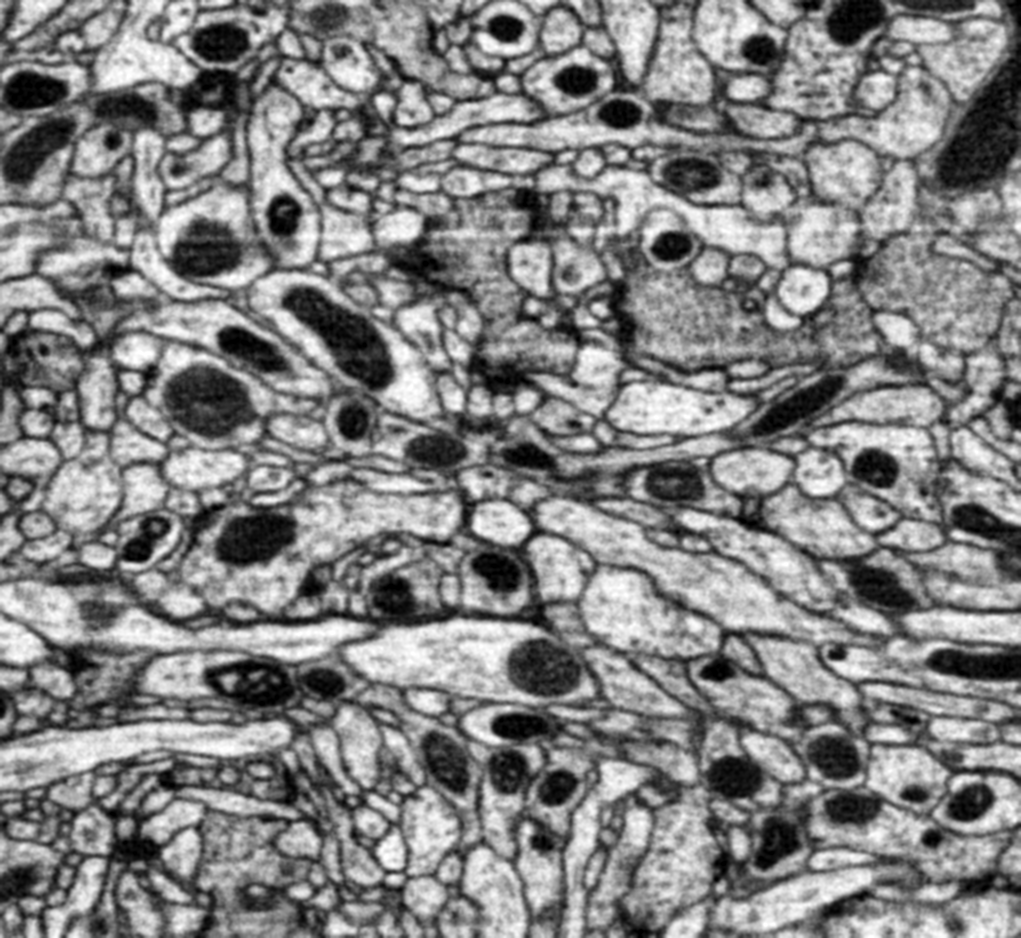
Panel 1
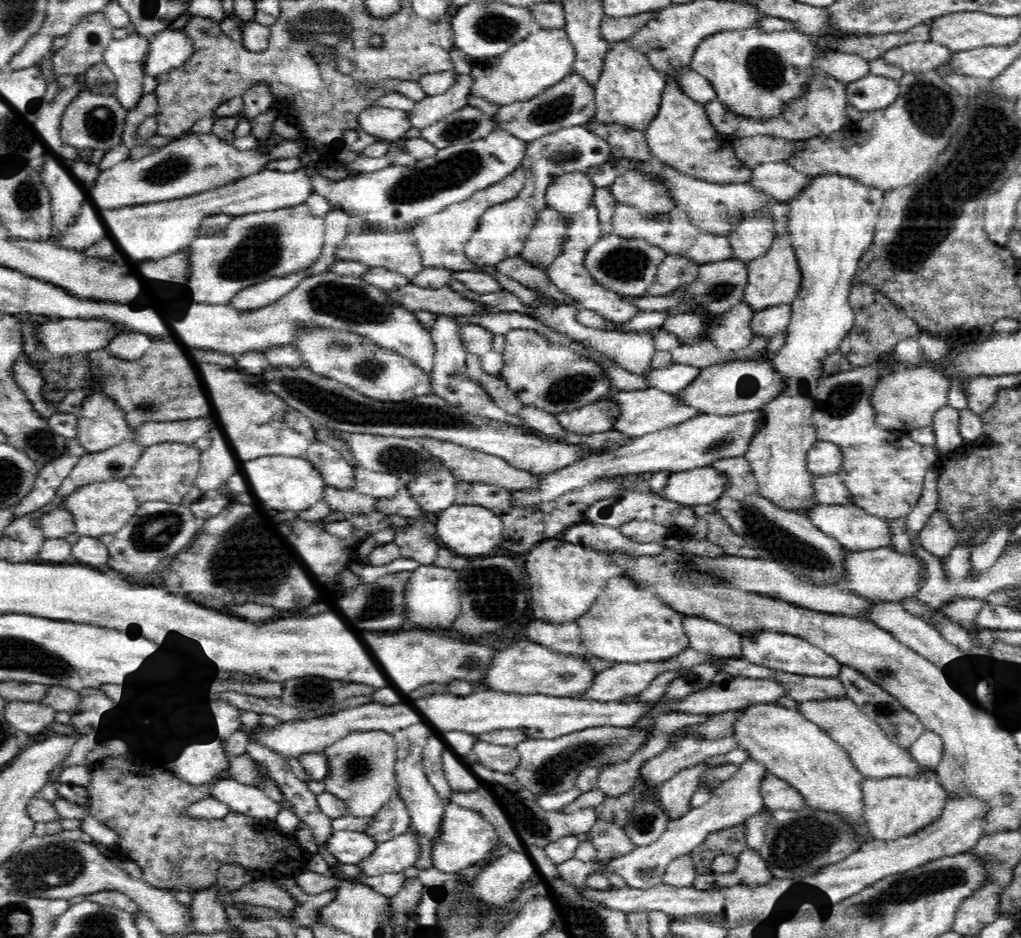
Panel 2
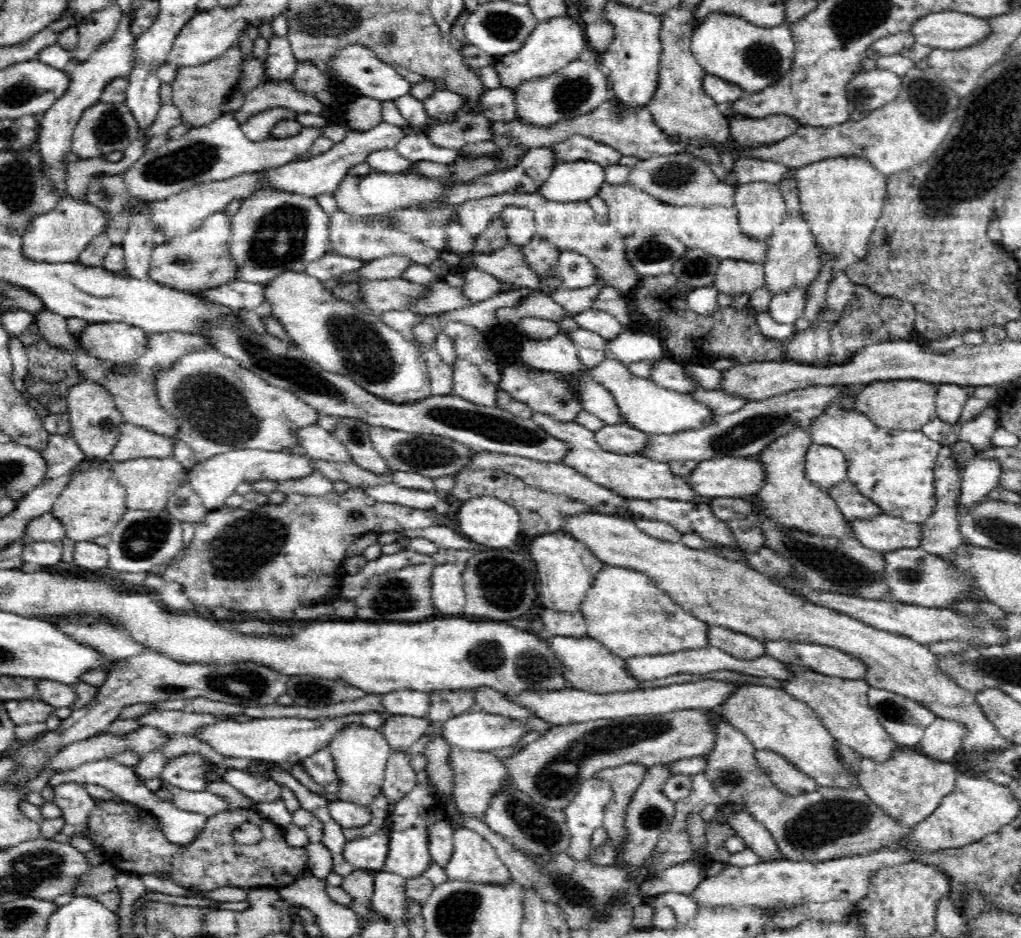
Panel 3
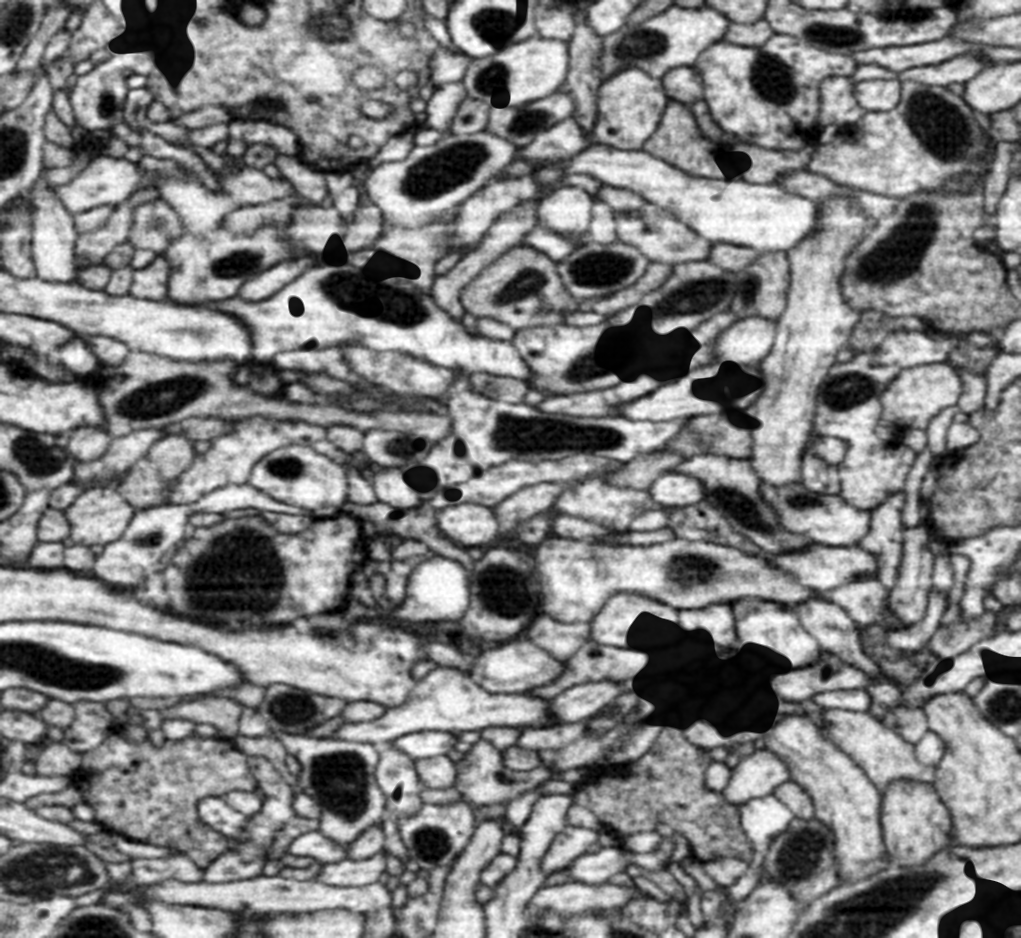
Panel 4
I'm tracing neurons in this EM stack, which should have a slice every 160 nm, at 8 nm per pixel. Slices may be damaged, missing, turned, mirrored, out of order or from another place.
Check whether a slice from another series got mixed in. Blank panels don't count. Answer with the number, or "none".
none

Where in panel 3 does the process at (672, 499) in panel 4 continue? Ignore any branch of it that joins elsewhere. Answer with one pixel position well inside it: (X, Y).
(732, 478)

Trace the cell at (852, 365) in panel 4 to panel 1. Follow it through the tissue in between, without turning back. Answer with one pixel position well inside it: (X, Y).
(899, 464)

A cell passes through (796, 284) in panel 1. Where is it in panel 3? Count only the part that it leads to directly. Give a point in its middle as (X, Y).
(787, 307)

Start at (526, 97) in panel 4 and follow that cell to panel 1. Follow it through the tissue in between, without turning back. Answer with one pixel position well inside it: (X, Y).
(562, 29)

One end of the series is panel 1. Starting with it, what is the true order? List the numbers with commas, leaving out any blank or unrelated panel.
1, 3, 2, 4

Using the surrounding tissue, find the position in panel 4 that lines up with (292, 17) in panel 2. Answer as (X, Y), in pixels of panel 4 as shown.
(301, 11)

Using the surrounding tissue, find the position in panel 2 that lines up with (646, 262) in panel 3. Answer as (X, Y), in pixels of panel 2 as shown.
(643, 264)

